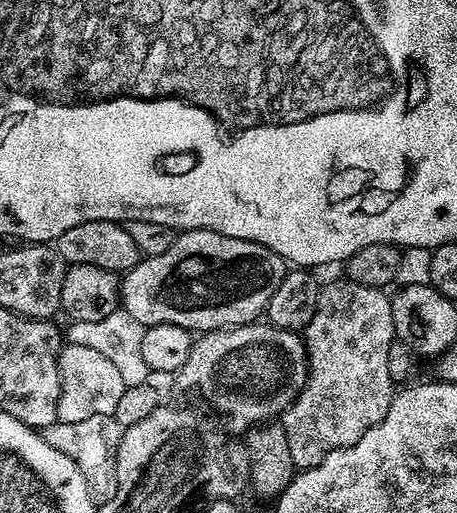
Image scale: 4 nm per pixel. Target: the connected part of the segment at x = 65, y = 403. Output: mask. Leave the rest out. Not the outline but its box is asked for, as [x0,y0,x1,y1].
[58,342,127,423]

